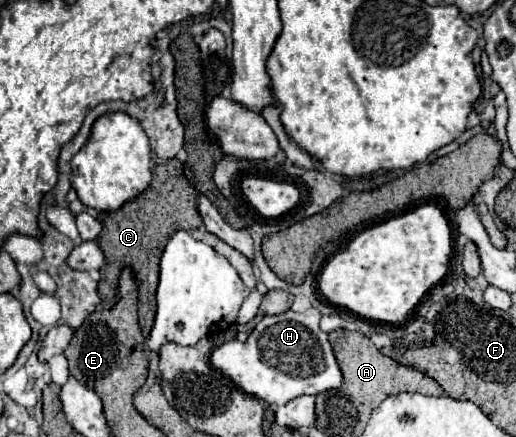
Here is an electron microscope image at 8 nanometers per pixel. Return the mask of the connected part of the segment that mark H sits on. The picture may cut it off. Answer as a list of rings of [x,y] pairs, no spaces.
[[[307,309],[305,313],[285,311],[281,315],[267,315],[259,321],[259,325],[251,331],[249,341],[229,341],[221,347],[213,349],[211,363],[219,371],[223,371],[227,377],[233,379],[235,385],[239,385],[245,393],[269,403],[269,405],[285,405],[287,401],[299,397],[299,395],[319,395],[329,389],[339,389],[343,385],[343,373],[335,361],[333,347],[327,339],[327,333],[319,329],[321,313],[317,309]]]

